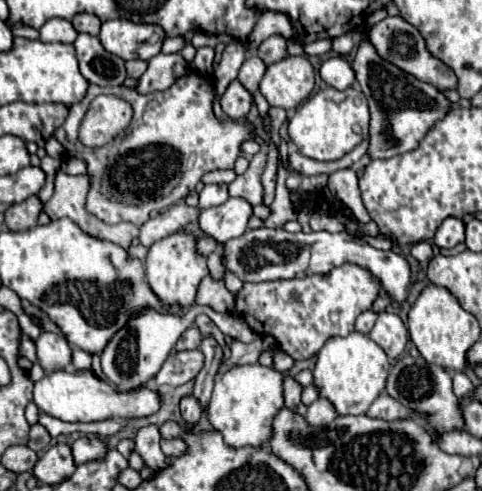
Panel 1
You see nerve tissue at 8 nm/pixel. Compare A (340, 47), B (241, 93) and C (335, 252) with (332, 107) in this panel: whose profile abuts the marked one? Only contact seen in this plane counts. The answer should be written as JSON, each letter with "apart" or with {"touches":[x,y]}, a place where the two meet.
{"A":"apart","B":"apart","C":"apart"}

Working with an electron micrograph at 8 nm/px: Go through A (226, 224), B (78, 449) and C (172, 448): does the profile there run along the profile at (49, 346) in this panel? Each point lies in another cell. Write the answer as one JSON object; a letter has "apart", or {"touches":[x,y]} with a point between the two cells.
{"A":"apart","B":"apart","C":"apart"}

